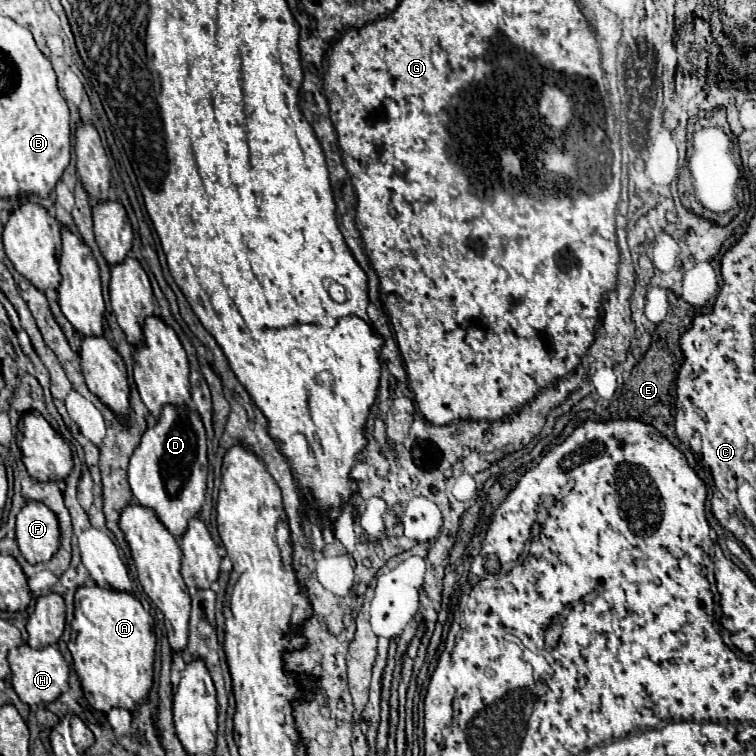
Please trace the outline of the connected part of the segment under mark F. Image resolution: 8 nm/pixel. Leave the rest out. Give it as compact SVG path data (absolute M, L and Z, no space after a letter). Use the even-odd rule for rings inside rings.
M28 500L16 516L16 540L30 564L48 562L60 548L60 526L56 514L38 500Z

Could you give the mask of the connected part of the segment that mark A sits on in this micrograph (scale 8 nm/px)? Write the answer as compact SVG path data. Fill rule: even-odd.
M96 584L82 586L76 592L76 610L72 620L68 650L74 658L76 674L82 682L86 700L98 712L124 708L134 712L148 700L154 674L154 620L144 606L126 592L104 590Z

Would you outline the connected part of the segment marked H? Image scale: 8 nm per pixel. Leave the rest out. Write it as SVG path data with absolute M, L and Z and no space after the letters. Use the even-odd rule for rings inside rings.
M28 644L12 648L8 652L8 664L10 664L10 670L12 670L12 688L18 694L18 698L28 706L54 702L62 692L68 690L70 668L66 666L64 656L60 654L58 646L54 646L54 644L46 646L42 650L30 648Z

